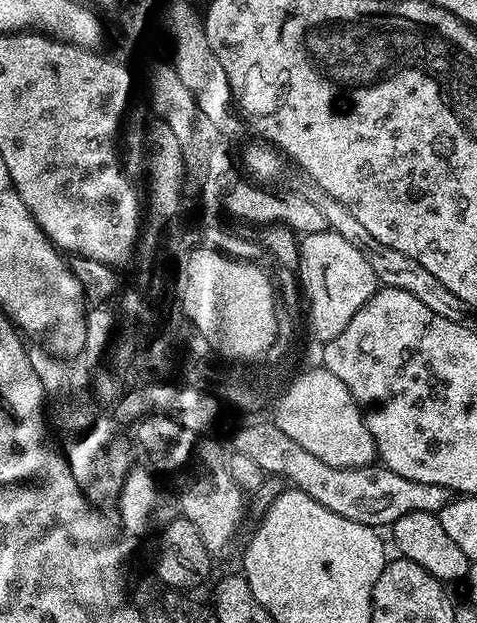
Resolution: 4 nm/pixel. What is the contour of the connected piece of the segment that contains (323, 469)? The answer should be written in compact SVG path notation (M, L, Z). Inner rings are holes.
M270 420L255 421L235 433L234 452L247 455L264 469L267 475L274 475L294 488L301 490L309 499L317 499L321 507L329 507L329 511L337 511L337 515L345 515L345 519L353 519L353 523L365 523L376 527L390 527L401 515L409 515L413 511L425 511L438 514L445 503L452 499L450 489L437 483L417 483L417 479L405 479L405 475L397 475L397 471L388 469L379 463L365 467L329 467L322 459L317 459L305 447L300 447L294 439L289 439L281 427Z

